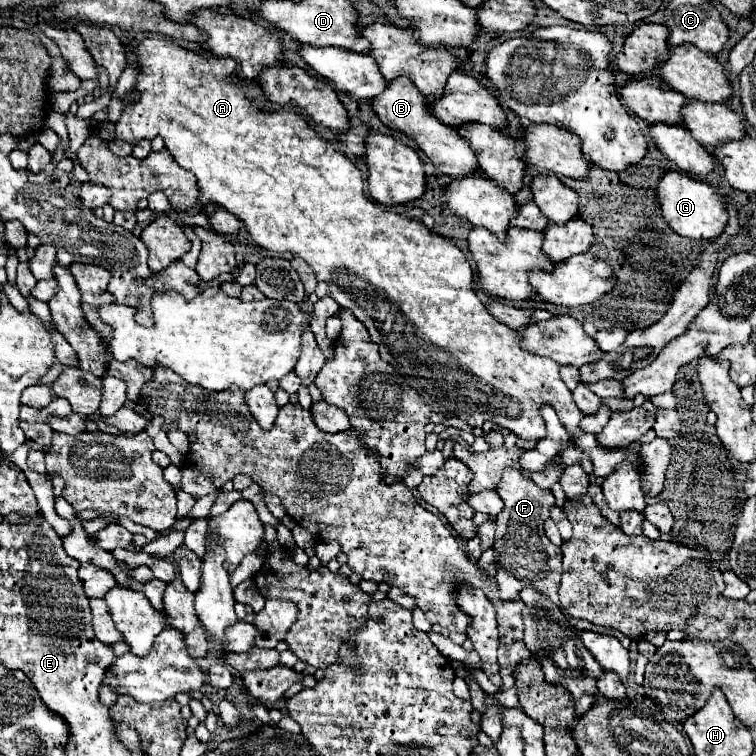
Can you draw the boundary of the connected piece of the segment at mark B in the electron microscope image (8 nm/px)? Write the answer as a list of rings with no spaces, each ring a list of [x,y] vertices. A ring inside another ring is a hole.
[[[398,77],[396,81],[390,81],[388,87],[382,91],[382,95],[378,95],[370,101],[370,105],[374,107],[380,121],[386,127],[390,127],[394,131],[402,131],[408,137],[412,137],[416,141],[418,149],[430,157],[430,161],[438,167],[438,171],[442,175],[462,177],[466,173],[472,173],[476,169],[476,157],[474,157],[468,141],[458,137],[456,133],[452,133],[454,129],[444,125],[440,119],[436,119],[426,109],[424,103],[426,103],[426,97],[414,87],[414,83],[408,77]]]

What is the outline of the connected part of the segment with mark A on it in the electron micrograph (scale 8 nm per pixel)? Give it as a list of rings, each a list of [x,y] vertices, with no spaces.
[[[146,37],[142,39],[140,43],[132,41],[132,47],[134,47],[134,53],[138,57],[138,65],[140,65],[140,77],[136,81],[136,89],[140,91],[140,101],[136,105],[130,105],[128,99],[126,99],[126,107],[124,107],[124,113],[122,117],[116,121],[116,139],[122,139],[130,145],[136,145],[140,139],[154,139],[156,135],[160,135],[168,147],[168,151],[172,153],[172,157],[176,159],[176,163],[188,171],[192,171],[196,175],[196,181],[200,185],[200,203],[206,205],[210,201],[214,201],[216,205],[224,207],[226,211],[230,211],[232,215],[236,215],[238,219],[242,219],[244,227],[248,229],[250,237],[254,239],[256,245],[260,245],[262,249],[268,249],[268,251],[290,251],[290,253],[296,253],[298,257],[302,257],[316,273],[316,279],[318,281],[326,281],[330,285],[330,297],[338,301],[338,305],[342,309],[350,309],[368,329],[370,333],[370,339],[378,345],[380,349],[380,357],[384,361],[388,361],[396,371],[398,375],[404,379],[406,385],[410,385],[412,389],[416,389],[420,393],[420,397],[426,401],[426,405],[434,411],[434,413],[442,413],[444,419],[462,419],[466,421],[468,425],[472,427],[482,427],[484,421],[492,421],[500,427],[506,427],[510,429],[512,433],[516,433],[518,437],[522,437],[524,441],[534,441],[538,443],[544,435],[546,435],[546,425],[544,425],[544,419],[540,415],[540,409],[544,405],[550,405],[556,409],[556,413],[560,415],[560,421],[564,423],[564,427],[568,429],[570,437],[574,437],[572,445],[584,453],[590,455],[590,461],[594,465],[594,471],[592,475],[596,477],[606,477],[610,473],[614,473],[616,465],[624,463],[624,461],[630,461],[632,465],[636,465],[636,469],[642,473],[642,457],[640,457],[640,443],[632,443],[630,447],[624,447],[624,449],[604,449],[602,445],[598,445],[596,441],[596,435],[594,433],[584,433],[580,429],[580,421],[582,421],[582,413],[580,409],[576,409],[576,403],[572,399],[572,391],[566,387],[566,383],[560,379],[560,365],[556,365],[552,359],[546,359],[546,357],[536,357],[524,349],[520,349],[520,333],[510,329],[508,325],[504,325],[502,321],[498,321],[488,309],[484,303],[480,303],[474,287],[472,287],[472,267],[470,263],[466,261],[466,257],[462,255],[462,251],[446,237],[430,231],[422,221],[418,219],[408,219],[404,215],[398,215],[398,213],[392,213],[392,211],[386,211],[384,207],[380,207],[378,203],[370,201],[368,197],[364,197],[364,181],[362,181],[362,175],[360,171],[354,167],[354,163],[338,153],[334,149],[334,145],[330,145],[328,141],[324,141],[322,137],[318,137],[318,133],[308,125],[308,121],[296,113],[296,111],[264,111],[260,109],[258,105],[254,105],[252,101],[248,101],[244,97],[244,93],[230,85],[226,79],[234,73],[236,69],[236,61],[226,57],[202,57],[198,53],[192,53],[172,41],[166,41],[166,39],[160,39],[160,37]]]

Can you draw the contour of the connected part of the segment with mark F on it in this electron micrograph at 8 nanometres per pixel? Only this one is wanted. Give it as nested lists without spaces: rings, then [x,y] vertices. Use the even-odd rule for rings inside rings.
[[[518,469],[504,471],[496,493],[504,501],[504,509],[500,517],[496,517],[496,541],[494,541],[494,555],[496,555],[496,581],[500,599],[514,601],[520,599],[520,591],[528,585],[534,589],[550,589],[550,585],[560,585],[562,577],[562,561],[560,561],[560,547],[552,545],[550,541],[542,541],[544,537],[544,521],[554,505],[554,495],[550,491],[540,489],[534,481],[522,477]]]

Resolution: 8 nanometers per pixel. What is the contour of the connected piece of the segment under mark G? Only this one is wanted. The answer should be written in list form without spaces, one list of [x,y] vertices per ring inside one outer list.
[[[666,171],[658,179],[656,187],[656,197],[660,201],[660,209],[664,213],[664,219],[668,225],[678,233],[688,239],[716,239],[726,223],[728,223],[728,213],[722,195],[718,195],[710,185],[696,181],[688,175],[682,175],[680,171]]]

